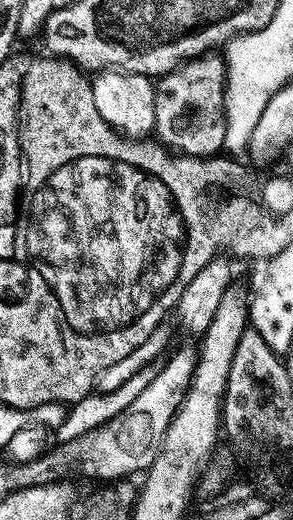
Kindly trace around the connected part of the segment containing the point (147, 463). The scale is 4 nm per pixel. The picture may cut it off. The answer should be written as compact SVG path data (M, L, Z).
M191 349L178 351L170 361L161 365L158 376L136 397L128 409L68 443L71 449L78 448L74 456L86 477L114 480L134 472L140 474L150 468L161 448L163 434L167 432L171 418L182 405L190 388L196 360L197 355Z

